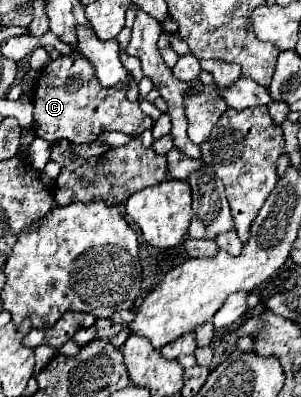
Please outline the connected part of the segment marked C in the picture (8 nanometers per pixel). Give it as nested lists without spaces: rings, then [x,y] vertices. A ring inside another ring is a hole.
[[[80,52],[62,54],[40,72],[32,102],[36,136],[48,142],[66,138],[74,144],[88,144],[94,142],[96,136],[104,130],[136,136],[154,124],[148,116],[142,114],[138,102],[126,100],[124,88],[102,88],[94,76],[92,64],[80,56]]]

